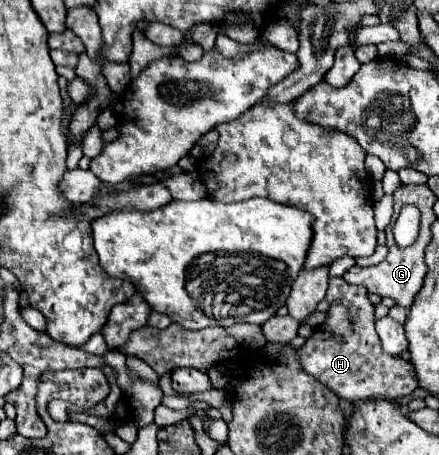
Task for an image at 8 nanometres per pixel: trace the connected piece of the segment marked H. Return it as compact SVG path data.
M330 278L326 300L330 302L328 322L316 328L306 344L298 350L300 366L348 402L376 398L398 400L410 396L418 388L414 366L400 356L384 354L380 338L374 330L374 306L368 300L368 292L362 286L350 286L342 278Z

